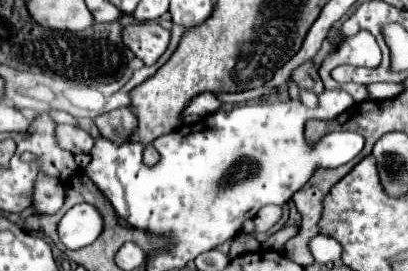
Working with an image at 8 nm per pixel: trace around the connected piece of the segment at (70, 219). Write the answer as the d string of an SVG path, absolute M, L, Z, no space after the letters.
M78 204L70 208L58 224L60 242L68 250L78 250L92 244L103 230L103 227L99 227L97 214L98 210L90 204Z

